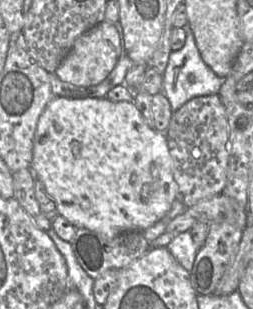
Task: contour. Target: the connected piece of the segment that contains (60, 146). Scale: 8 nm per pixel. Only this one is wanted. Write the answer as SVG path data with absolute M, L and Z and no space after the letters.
M53 97L37 122L30 169L44 184L61 216L76 228L89 229L107 239L151 227L170 211L177 194L166 135L145 123L133 101Z

